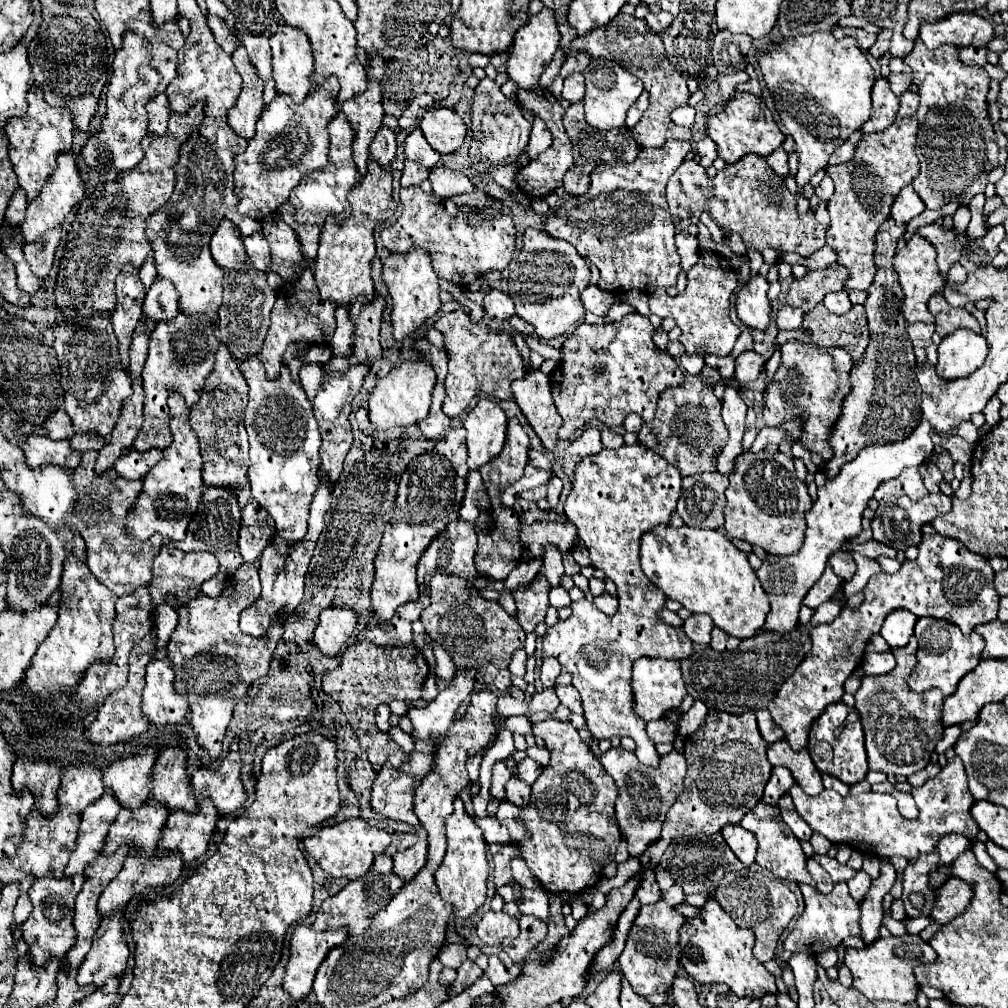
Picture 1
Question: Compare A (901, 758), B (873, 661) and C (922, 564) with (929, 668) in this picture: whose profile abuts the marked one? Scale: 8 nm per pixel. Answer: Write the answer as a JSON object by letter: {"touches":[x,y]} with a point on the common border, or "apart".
{"A":{"touches":[914,667]},"B":"apart","C":{"touches":[949,623]}}

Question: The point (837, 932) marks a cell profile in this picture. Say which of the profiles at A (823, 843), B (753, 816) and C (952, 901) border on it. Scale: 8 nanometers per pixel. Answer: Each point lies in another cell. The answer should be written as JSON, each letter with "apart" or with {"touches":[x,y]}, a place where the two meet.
{"A":"apart","B":{"touches":[806,883]},"C":"apart"}

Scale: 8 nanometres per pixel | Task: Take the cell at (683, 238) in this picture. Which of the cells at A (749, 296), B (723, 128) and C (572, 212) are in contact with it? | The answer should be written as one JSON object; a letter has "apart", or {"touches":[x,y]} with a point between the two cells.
{"A":"apart","B":"apart","C":{"touches":[677,251]}}

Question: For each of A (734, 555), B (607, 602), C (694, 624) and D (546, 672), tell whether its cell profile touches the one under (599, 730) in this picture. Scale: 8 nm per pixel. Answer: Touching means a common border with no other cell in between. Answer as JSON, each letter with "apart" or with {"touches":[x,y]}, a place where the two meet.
{"A":{"touches":[640,561]},"B":{"touches":[606,613]},"C":{"touches":[687,636]},"D":{"touches":[555,659]}}

